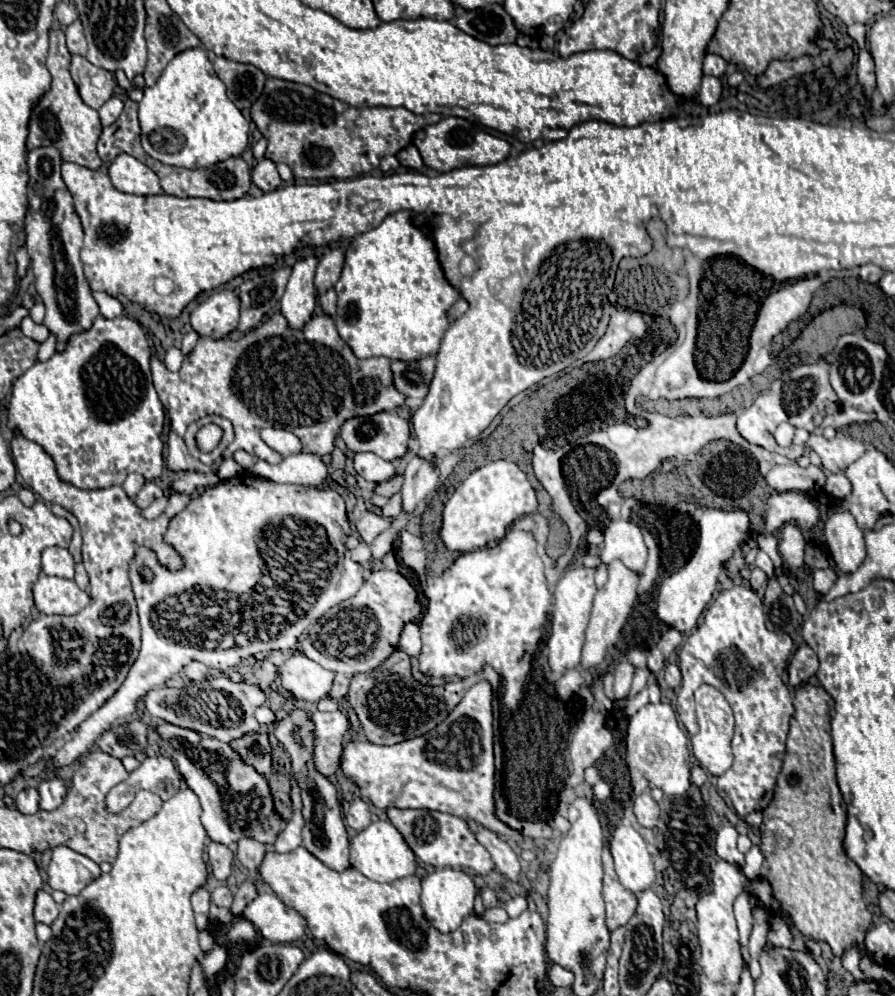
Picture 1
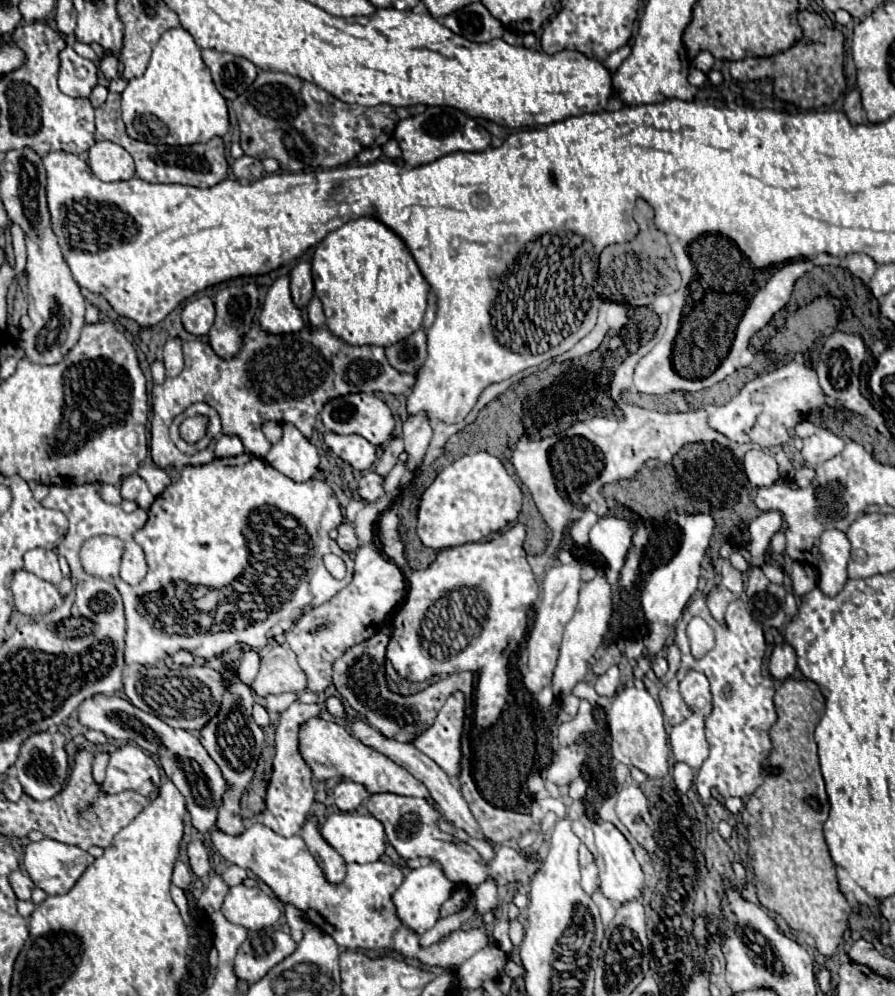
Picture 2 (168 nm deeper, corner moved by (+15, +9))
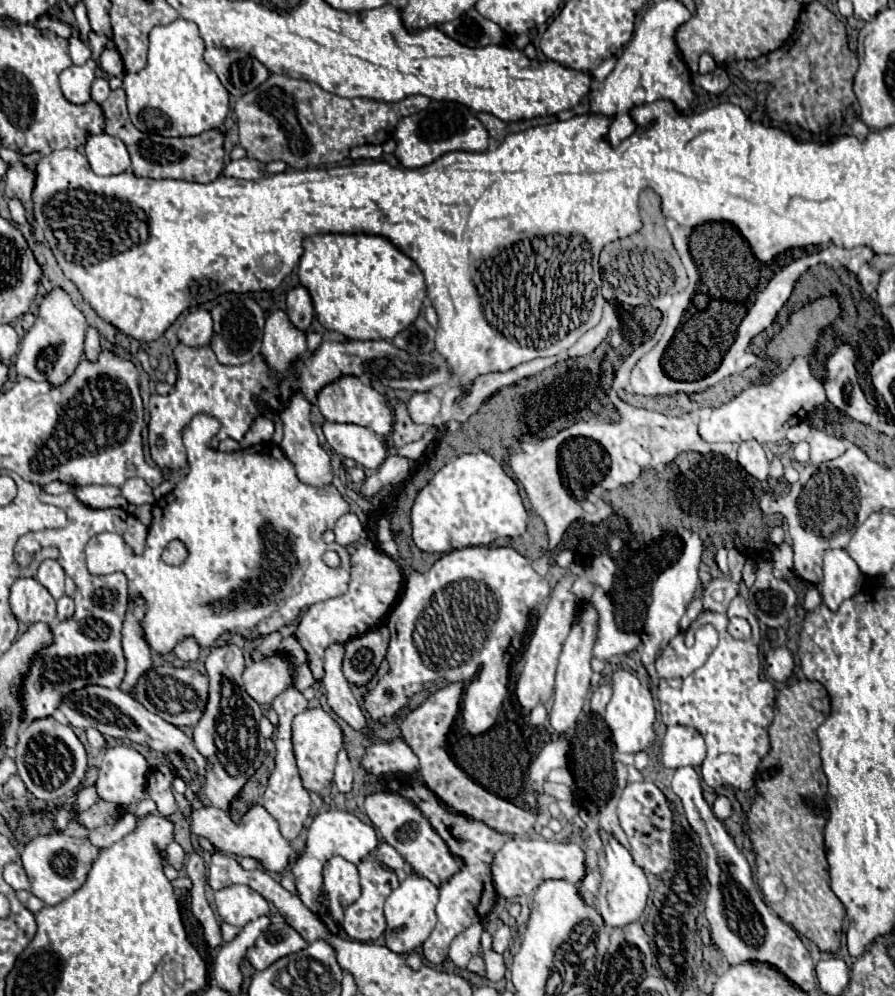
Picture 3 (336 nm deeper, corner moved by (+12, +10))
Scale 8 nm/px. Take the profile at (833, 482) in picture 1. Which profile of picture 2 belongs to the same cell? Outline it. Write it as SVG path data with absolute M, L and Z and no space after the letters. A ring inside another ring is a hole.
M801 467L797 473L795 473L795 483L799 485L799 487L807 487L811 481L815 479L815 469L813 467Z

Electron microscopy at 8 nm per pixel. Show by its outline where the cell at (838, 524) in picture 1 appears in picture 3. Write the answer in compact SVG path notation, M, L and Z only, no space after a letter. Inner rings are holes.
M826 550L824 580L820 584L820 590L822 590L824 604L832 612L836 612L846 598L852 598L858 592L856 588L858 576L860 570L846 550Z

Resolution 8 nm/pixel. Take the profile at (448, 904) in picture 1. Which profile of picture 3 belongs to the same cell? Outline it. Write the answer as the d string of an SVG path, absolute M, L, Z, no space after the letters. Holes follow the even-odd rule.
M410 874L404 882L400 882L400 886L386 898L384 904L384 916L388 926L388 930L384 930L386 948L390 948L396 954L408 954L412 950L418 950L438 922L434 912L436 902L438 888L432 886L432 882L428 882L426 878L416 878L416 874Z

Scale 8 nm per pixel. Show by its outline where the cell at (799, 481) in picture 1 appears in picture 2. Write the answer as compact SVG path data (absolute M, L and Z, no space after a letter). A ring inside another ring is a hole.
M753 449L743 459L745 475L755 487L769 487L779 479L779 467L773 455L767 455L761 449Z

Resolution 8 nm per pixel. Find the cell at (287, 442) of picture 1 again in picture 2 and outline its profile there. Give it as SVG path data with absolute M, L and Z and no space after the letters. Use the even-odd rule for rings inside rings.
M264 421L262 431L271 444L277 443L282 437L282 425L274 421Z

